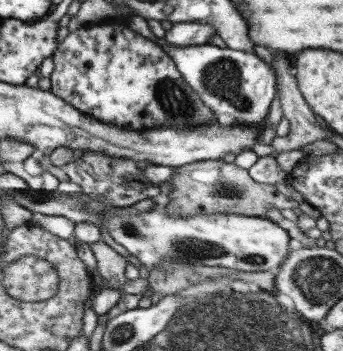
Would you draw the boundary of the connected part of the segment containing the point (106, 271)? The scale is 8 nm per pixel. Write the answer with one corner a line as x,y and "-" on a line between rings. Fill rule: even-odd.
101,239
89,244
93,257
96,259
96,270
101,277
99,289
116,289
121,291
123,283
127,283
124,269
127,261
107,246

